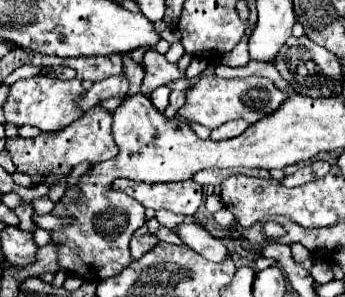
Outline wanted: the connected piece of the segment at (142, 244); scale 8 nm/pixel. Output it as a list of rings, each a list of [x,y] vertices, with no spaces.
[[[142,225],[134,235],[132,235],[132,241],[130,241],[130,251],[132,251],[132,259],[140,259],[140,255],[148,249],[152,249],[154,245],[158,243],[156,235],[150,235],[148,227]]]

